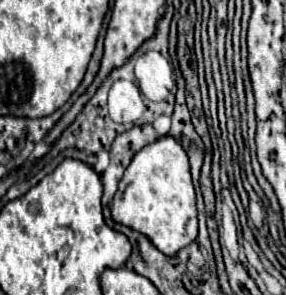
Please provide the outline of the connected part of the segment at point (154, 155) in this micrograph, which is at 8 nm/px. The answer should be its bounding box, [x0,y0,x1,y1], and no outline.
[111,135,197,255]

